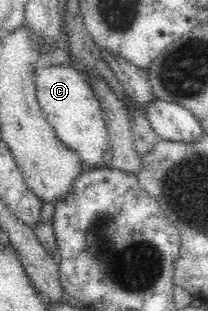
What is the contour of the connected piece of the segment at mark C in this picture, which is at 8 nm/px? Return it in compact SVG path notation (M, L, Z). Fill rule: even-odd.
M74 66L38 67L35 81L41 113L59 141L75 152L88 169L99 167L105 151L109 149L107 125L101 114L101 104L86 76Z

